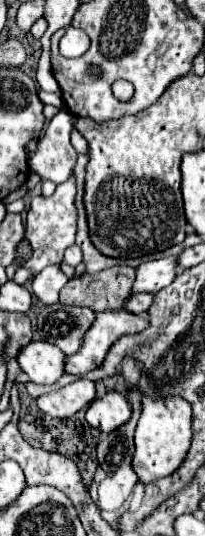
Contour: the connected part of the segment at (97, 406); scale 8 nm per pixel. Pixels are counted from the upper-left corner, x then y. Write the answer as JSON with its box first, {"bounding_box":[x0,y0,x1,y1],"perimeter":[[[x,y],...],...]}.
{"bounding_box":[85,389,131,433],"perimeter":[[[113,389],[91,401],[85,415],[87,423],[91,427],[101,429],[103,433],[111,433],[113,429],[121,427],[129,417],[131,417],[131,409],[127,399],[123,397],[121,391],[113,391]]]}

